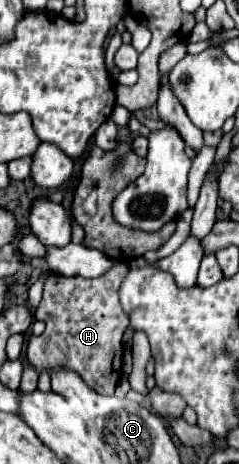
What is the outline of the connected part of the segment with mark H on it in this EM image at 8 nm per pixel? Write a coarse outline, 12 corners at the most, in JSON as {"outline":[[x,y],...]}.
{"outline":[[44,273],[28,341],[38,371],[68,367],[100,395],[122,375],[130,317],[104,275]]}

